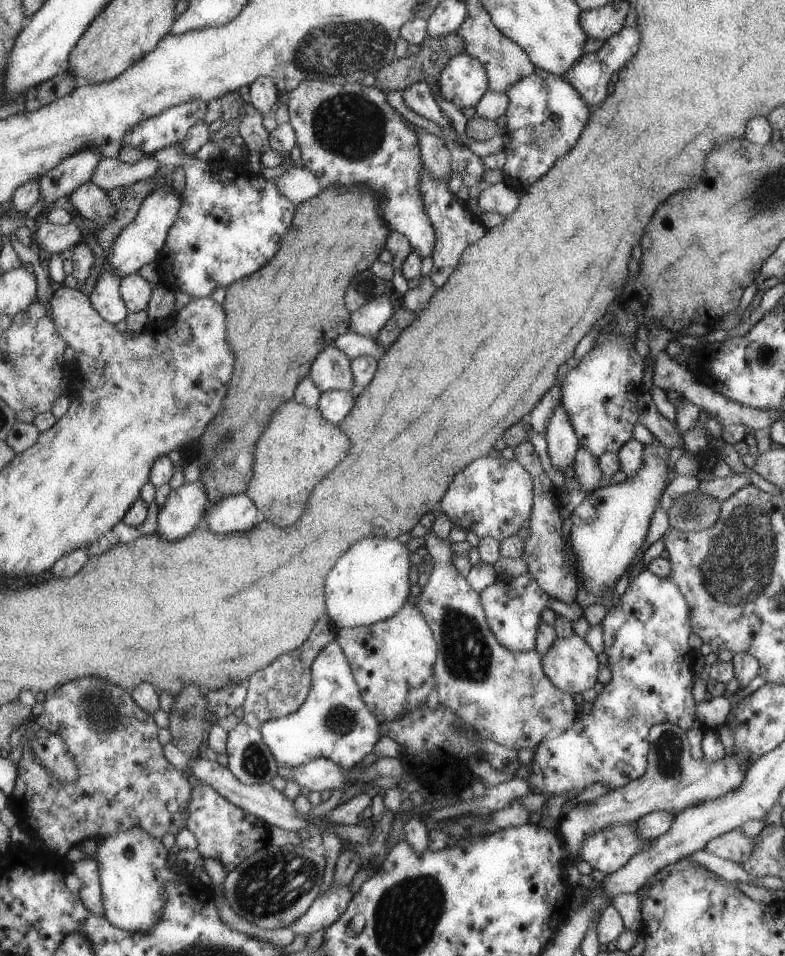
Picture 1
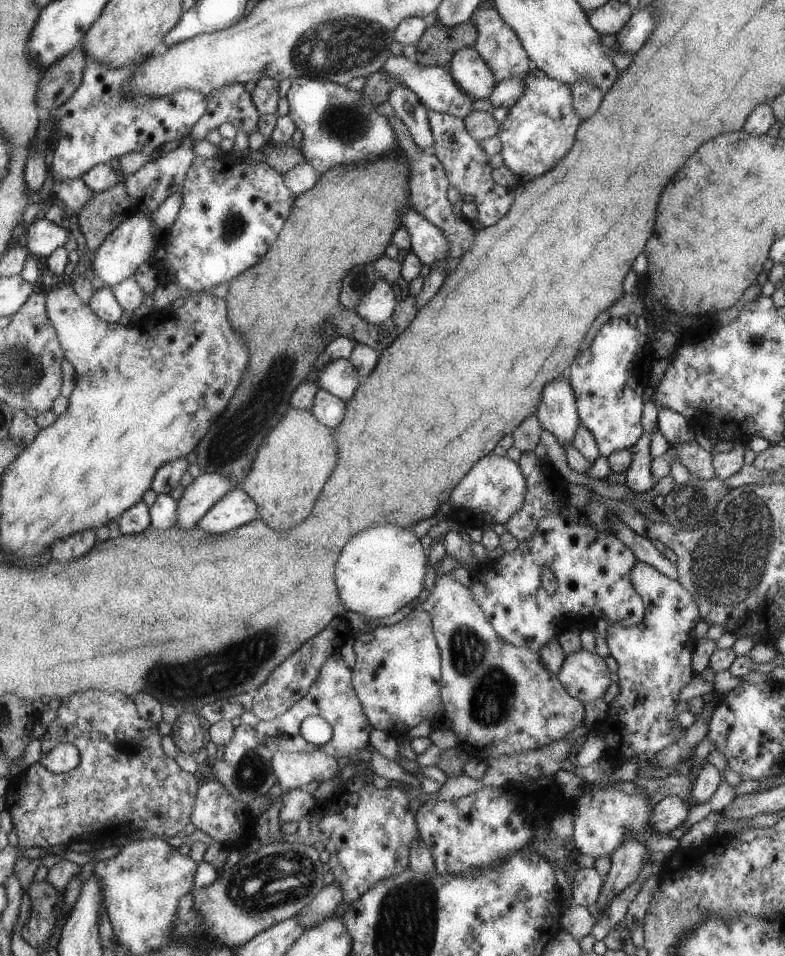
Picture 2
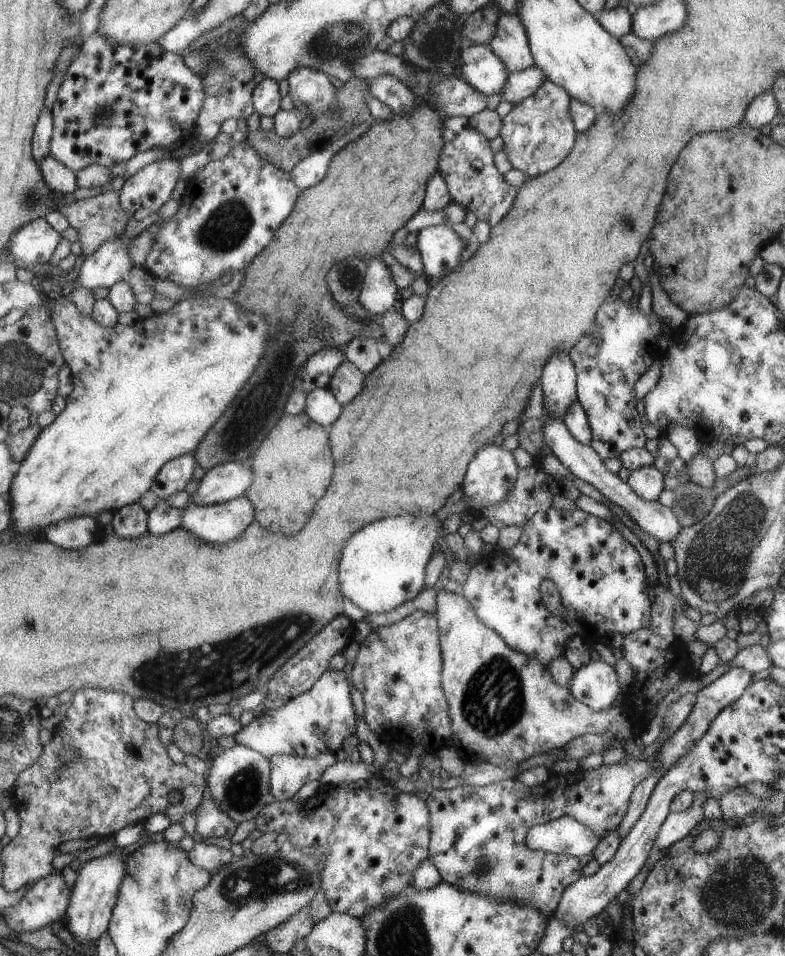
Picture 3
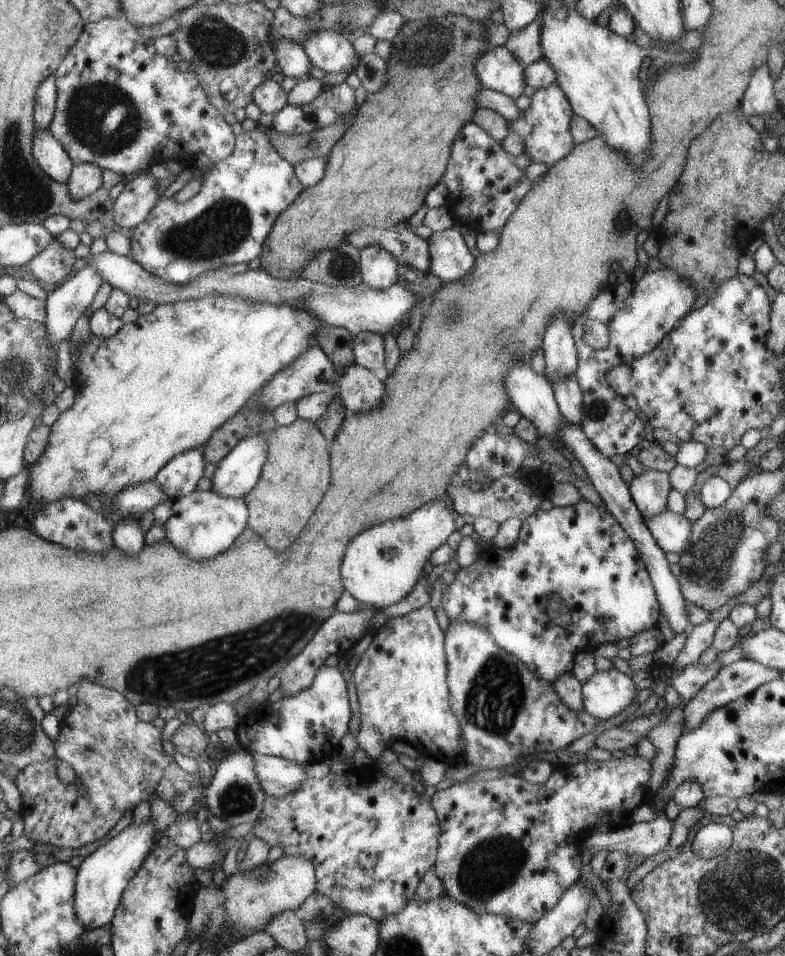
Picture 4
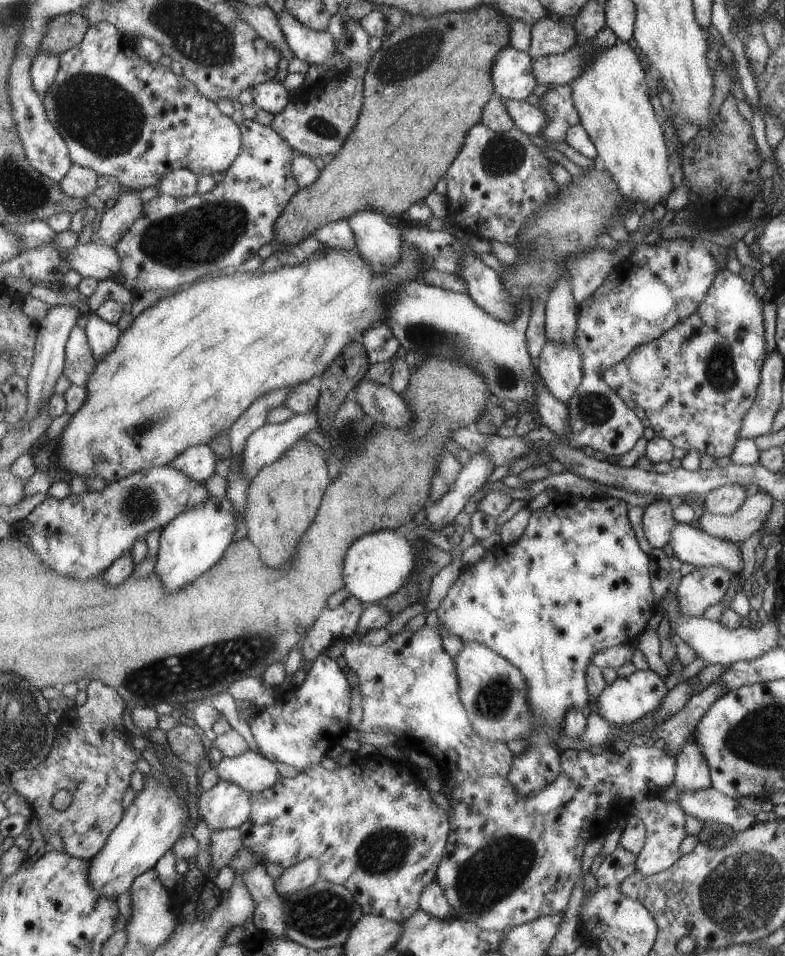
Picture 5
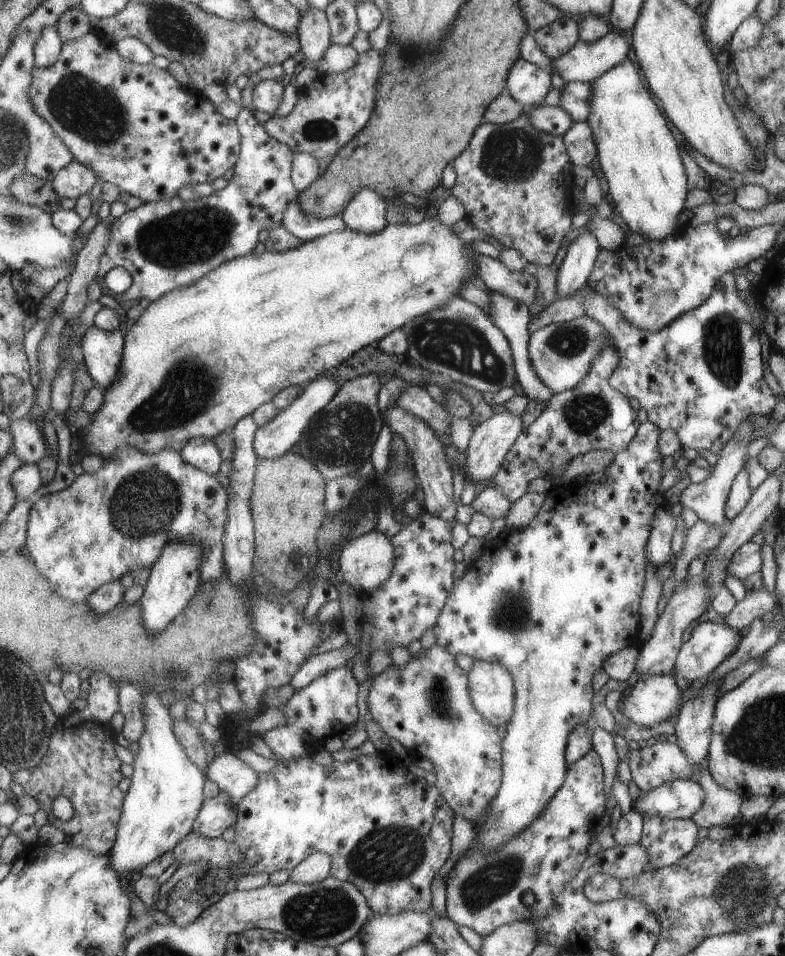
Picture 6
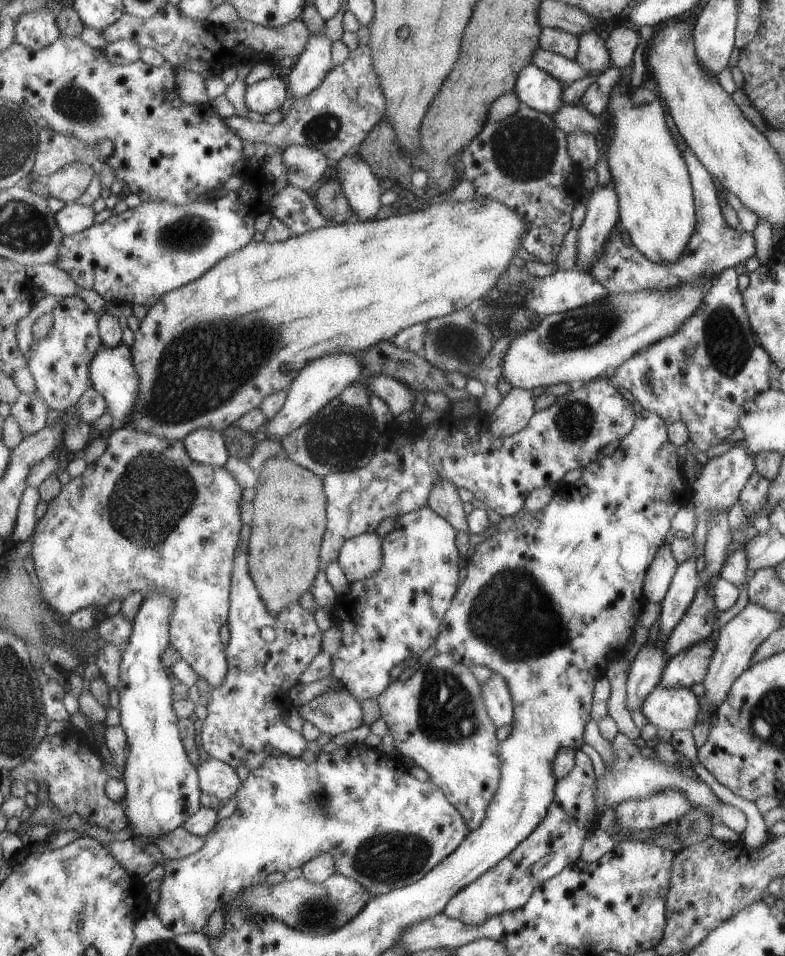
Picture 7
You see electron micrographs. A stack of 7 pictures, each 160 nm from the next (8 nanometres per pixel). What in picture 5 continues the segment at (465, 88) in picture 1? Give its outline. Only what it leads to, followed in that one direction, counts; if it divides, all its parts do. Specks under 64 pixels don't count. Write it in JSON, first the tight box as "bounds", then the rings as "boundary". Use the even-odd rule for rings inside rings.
{"bounds":[490,46,536,101],"boundary":[[[509,46],[502,48],[490,68],[493,95],[501,99],[525,101],[536,85],[532,67],[533,60],[525,51]]]}

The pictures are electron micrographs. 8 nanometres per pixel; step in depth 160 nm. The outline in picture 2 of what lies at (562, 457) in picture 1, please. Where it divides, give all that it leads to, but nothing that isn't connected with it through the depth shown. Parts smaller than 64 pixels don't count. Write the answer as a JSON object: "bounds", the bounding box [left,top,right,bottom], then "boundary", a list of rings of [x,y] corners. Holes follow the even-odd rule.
{"bounds":[534,373,580,447],"boundary":[[[566,373],[546,384],[534,415],[542,430],[551,432],[561,447],[572,441],[580,420]]]}

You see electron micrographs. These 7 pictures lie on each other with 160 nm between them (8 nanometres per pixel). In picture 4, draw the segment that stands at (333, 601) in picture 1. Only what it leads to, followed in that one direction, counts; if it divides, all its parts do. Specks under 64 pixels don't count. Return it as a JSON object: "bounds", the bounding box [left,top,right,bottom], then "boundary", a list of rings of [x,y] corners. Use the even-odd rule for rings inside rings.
{"bounds":[340,498,455,609],"boundary":[[[447,498],[433,499],[403,518],[385,520],[347,543],[340,567],[342,588],[360,604],[382,609],[409,595],[429,554],[455,531]]]}

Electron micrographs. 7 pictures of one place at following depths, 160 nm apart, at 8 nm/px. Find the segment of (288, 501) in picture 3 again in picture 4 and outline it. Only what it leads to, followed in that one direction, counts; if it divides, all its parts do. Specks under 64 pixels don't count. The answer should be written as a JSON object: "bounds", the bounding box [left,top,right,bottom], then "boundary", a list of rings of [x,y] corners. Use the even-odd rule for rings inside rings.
{"bounds":[244,417,329,552],"boundary":[[[301,417],[268,435],[268,457],[261,478],[244,499],[250,508],[249,527],[283,552],[303,534],[307,518],[329,486],[329,454],[316,424]]]}

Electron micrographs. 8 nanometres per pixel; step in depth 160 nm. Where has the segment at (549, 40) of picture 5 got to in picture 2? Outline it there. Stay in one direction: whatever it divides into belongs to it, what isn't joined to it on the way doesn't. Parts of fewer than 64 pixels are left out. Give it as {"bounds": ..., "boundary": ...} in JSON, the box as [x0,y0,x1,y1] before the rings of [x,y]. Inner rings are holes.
{"bounds":[470,4,529,82],"boundary":[[[480,4],[470,16],[471,24],[476,28],[476,39],[473,48],[482,56],[489,65],[491,72],[494,73],[494,79],[501,82],[505,79],[523,80],[529,74],[529,60],[526,49],[522,47],[516,32],[507,26],[498,12],[492,8],[483,8]]]}

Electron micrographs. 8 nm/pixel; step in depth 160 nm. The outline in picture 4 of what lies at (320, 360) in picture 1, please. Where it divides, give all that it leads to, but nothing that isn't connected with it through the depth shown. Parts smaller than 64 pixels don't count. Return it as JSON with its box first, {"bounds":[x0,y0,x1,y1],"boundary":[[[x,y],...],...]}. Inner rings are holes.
{"bounds":[336,363,384,412],"boundary":[[[351,363],[336,380],[336,394],[349,412],[365,412],[379,406],[384,384],[370,370]]]}

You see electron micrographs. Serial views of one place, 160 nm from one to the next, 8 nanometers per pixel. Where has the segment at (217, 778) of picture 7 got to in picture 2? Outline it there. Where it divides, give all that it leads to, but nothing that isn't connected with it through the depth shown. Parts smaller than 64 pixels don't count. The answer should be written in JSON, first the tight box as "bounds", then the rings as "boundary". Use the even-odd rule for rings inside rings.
{"bounds":[272,748,339,794],"boundary":[[[315,748],[306,753],[277,751],[274,753],[272,767],[278,778],[277,784],[284,794],[293,788],[303,789],[312,780],[321,783],[333,778],[339,771],[335,760]]]}

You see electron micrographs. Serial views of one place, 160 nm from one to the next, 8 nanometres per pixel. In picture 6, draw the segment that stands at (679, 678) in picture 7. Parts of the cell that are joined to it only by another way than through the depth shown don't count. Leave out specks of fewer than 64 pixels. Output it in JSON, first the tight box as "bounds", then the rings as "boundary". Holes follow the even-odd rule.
{"bounds":[673,621,741,683],"boundary":[[[703,621],[697,623],[691,630],[689,639],[682,643],[678,650],[677,658],[674,660],[673,669],[677,676],[683,677],[687,683],[692,680],[705,676],[710,670],[713,670],[728,654],[733,652],[737,646],[741,634],[734,631],[727,625]]]}

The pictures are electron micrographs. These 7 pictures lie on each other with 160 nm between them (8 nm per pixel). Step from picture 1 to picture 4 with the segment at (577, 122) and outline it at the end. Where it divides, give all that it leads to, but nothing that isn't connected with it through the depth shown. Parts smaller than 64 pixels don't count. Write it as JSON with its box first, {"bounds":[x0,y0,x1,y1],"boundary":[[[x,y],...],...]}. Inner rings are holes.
{"bounds":[508,81,574,167],"boundary":[[[553,81],[551,84],[536,91],[529,97],[529,106],[521,114],[508,122],[508,132],[515,133],[522,139],[522,153],[530,161],[543,163],[550,167],[562,159],[574,146],[570,132],[570,120],[573,118],[573,109],[566,93]]]}

